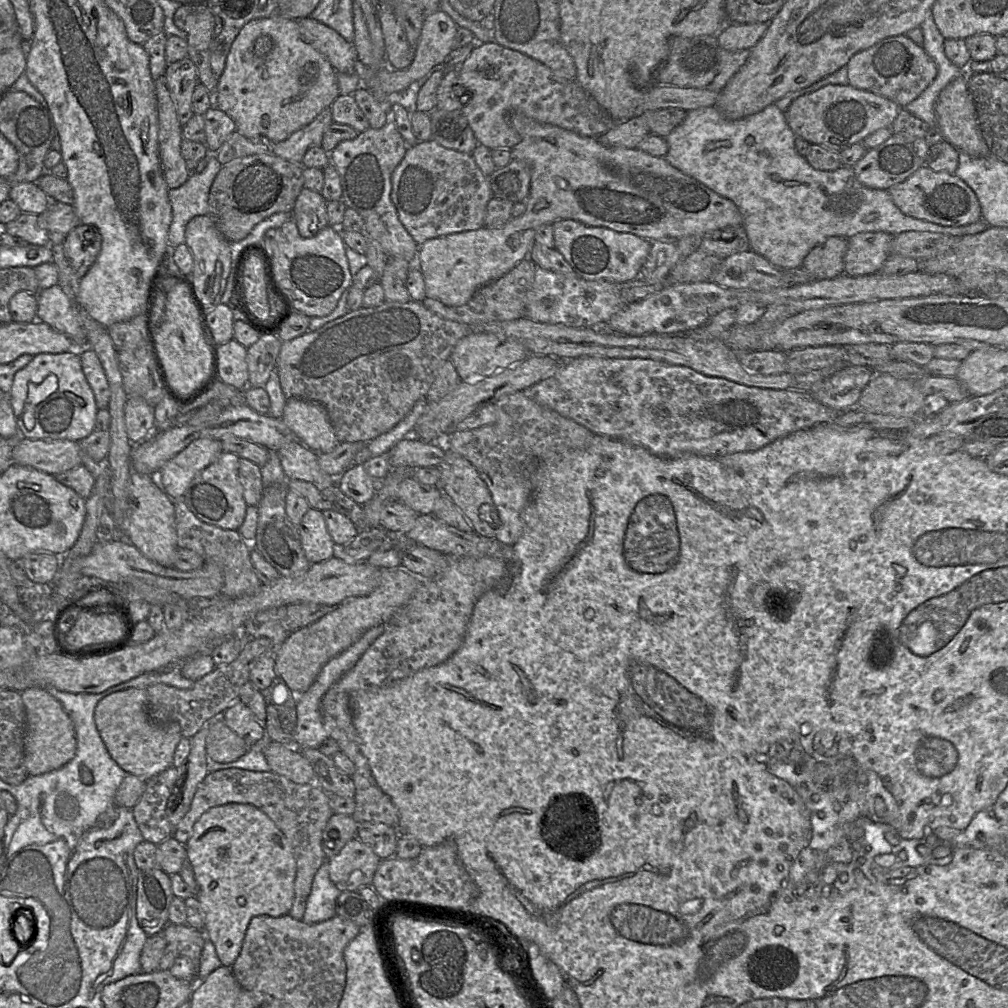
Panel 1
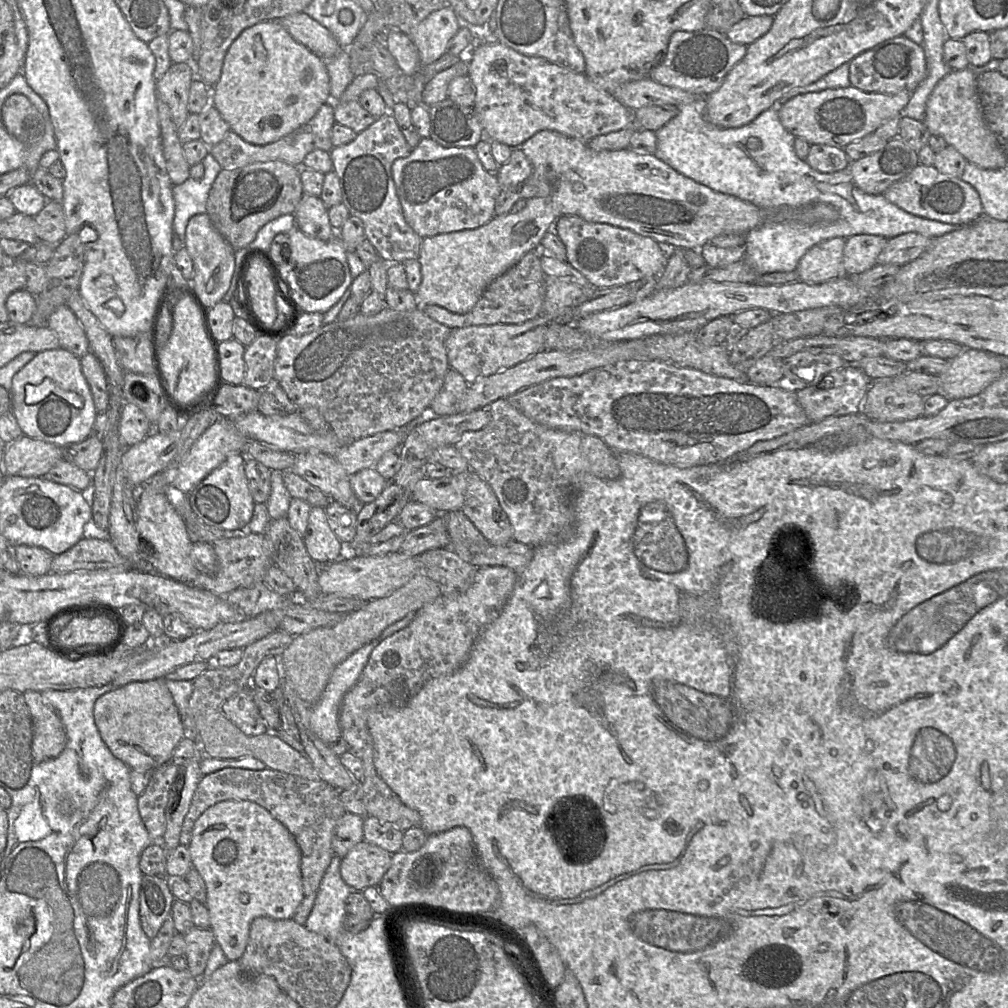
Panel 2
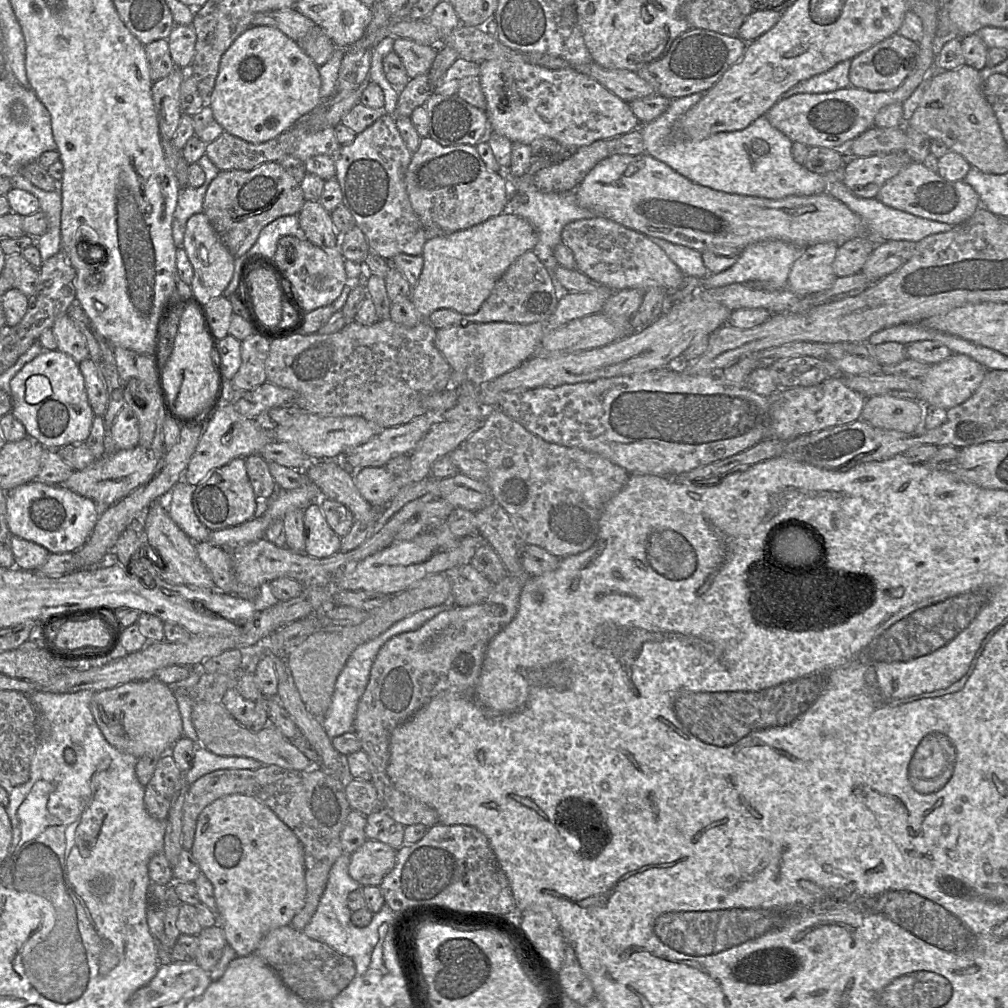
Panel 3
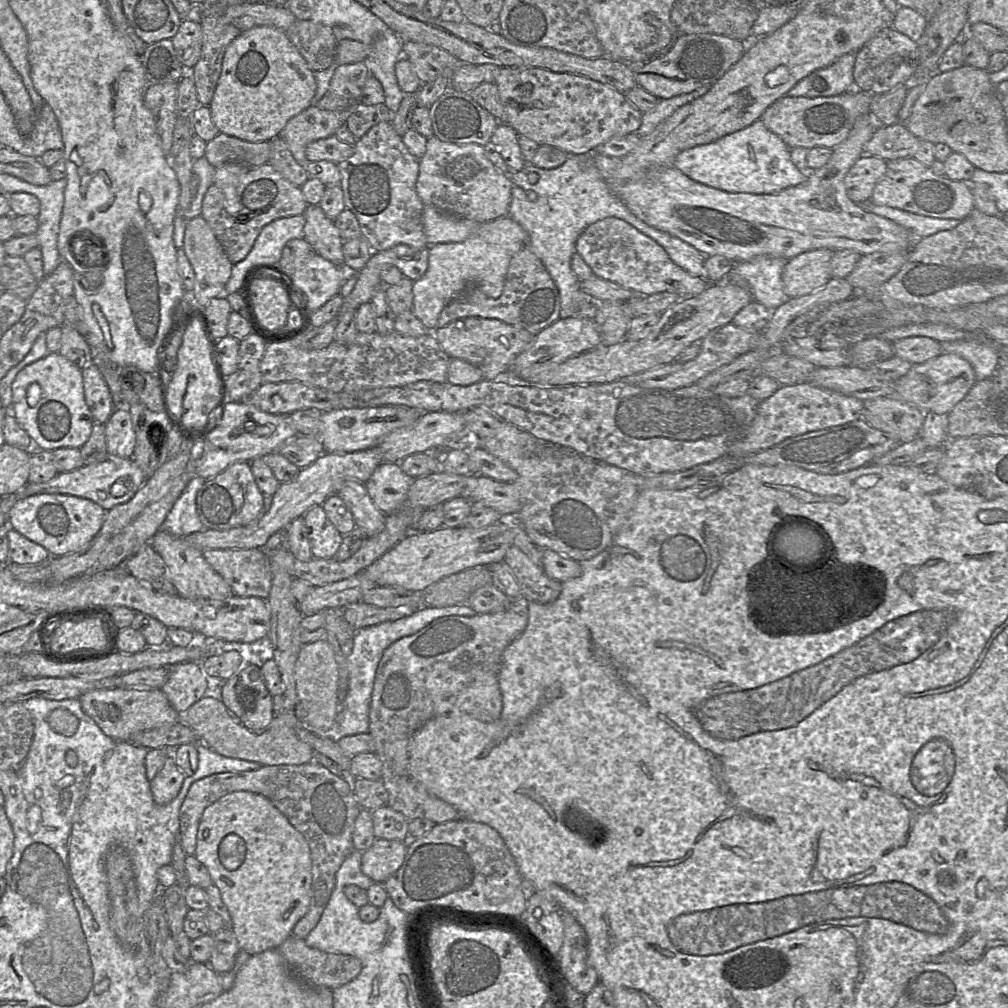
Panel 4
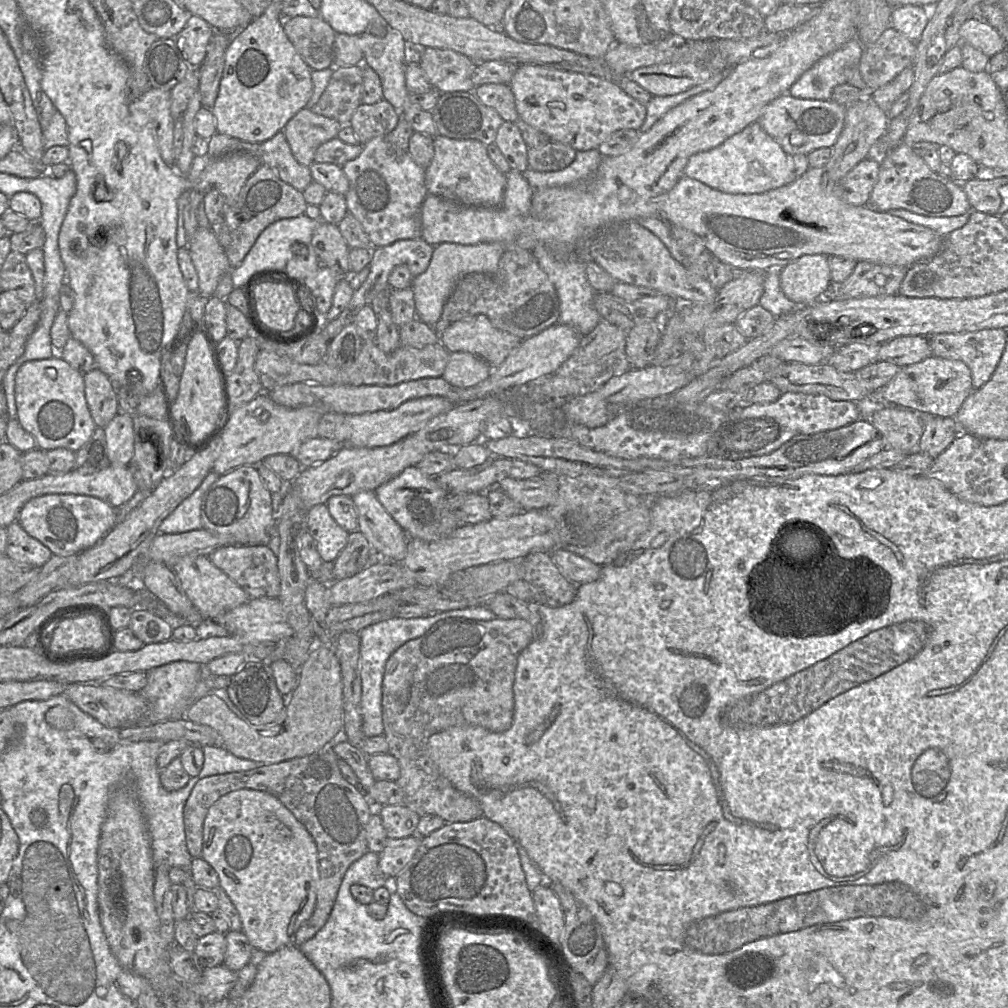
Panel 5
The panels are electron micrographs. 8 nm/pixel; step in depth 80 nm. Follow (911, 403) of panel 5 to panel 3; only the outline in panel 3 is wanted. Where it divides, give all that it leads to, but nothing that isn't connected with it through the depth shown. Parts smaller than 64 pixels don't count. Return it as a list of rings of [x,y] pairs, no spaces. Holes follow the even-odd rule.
[[[953,353],[947,359],[931,364],[927,372],[918,377],[920,379],[920,389],[915,399],[924,406],[932,405],[948,410],[971,397],[984,379],[986,372],[987,369],[970,356]]]

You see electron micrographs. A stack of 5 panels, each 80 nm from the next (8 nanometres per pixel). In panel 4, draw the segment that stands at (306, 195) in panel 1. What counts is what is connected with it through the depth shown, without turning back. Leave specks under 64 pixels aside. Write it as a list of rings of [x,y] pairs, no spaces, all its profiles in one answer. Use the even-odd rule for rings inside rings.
[[[308,205],[303,216],[304,239],[313,251],[338,266],[343,265],[343,239],[334,220],[326,216],[319,205]]]

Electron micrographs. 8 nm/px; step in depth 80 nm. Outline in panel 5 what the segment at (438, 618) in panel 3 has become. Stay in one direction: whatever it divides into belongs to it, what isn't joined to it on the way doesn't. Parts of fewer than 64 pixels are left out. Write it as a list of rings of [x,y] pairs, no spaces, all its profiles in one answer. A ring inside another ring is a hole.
[[[447,617],[437,621],[426,633],[422,636],[409,640],[400,646],[387,660],[384,667],[382,680],[382,721],[383,735],[386,737],[389,744],[388,753],[393,755],[399,762],[401,774],[396,781],[405,793],[405,803],[407,807],[415,811],[418,815],[424,816],[428,814],[438,815],[445,820],[446,823],[451,822],[467,822],[483,816],[483,811],[480,803],[472,796],[467,795],[457,790],[439,771],[429,755],[428,741],[430,737],[438,732],[458,726],[481,726],[492,732],[503,732],[509,729],[512,723],[514,710],[513,684],[515,679],[515,671],[519,654],[533,640],[533,629],[529,622],[523,619],[503,619],[495,618],[488,621],[471,620],[462,617]]]

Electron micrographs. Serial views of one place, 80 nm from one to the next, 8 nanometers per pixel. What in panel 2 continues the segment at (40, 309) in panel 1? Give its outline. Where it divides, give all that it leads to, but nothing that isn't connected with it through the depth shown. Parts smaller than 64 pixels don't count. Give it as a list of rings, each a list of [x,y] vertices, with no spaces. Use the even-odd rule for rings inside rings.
[[[67,305],[59,306],[49,317],[47,326],[58,337],[60,348],[78,358],[90,351],[86,334]]]

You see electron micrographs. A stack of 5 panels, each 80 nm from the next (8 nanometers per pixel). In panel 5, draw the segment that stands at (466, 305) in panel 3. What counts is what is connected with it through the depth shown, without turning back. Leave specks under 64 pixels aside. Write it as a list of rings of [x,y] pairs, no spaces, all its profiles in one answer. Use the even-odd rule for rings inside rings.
[[[483,242],[475,245],[442,243],[435,246],[428,268],[415,277],[412,283],[417,319],[433,327],[440,319],[443,307],[457,282],[465,275],[483,273],[498,277],[499,261],[507,249],[508,246],[501,242]]]

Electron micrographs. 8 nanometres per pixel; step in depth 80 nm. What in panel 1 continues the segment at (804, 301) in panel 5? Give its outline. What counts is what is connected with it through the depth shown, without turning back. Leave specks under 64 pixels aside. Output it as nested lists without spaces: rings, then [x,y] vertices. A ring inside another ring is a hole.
[[[840,236],[828,238],[807,254],[801,267],[815,281],[831,279],[844,273],[844,257],[848,247],[847,239]]]

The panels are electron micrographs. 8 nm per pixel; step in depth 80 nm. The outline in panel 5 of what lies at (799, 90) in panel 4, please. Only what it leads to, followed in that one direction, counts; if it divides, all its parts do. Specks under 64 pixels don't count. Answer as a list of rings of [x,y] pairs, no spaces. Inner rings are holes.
[[[854,38],[840,49],[828,54],[804,72],[790,87],[787,94],[794,98],[831,100],[833,88],[850,84],[866,89],[859,72],[862,45]]]

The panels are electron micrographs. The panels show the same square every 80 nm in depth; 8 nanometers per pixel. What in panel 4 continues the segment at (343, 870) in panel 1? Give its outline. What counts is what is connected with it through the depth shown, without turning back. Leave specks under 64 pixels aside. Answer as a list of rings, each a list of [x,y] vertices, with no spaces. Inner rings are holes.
[[[376,838],[373,845],[369,849],[363,851],[362,871],[374,882],[384,883],[402,866],[407,850],[408,841]]]

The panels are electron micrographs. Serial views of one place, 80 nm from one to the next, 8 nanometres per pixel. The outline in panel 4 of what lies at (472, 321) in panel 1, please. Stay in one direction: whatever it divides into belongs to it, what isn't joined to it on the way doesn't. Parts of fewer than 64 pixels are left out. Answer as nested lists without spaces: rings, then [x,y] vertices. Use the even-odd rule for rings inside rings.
[[[524,247],[519,252],[517,252],[510,260],[505,283],[504,283],[503,292],[498,298],[496,299],[490,298],[487,295],[485,295],[482,291],[480,291],[478,288],[473,287],[473,286],[469,287],[462,295],[460,295],[459,297],[451,301],[441,311],[439,318],[438,318],[438,322],[437,322],[437,328],[443,328],[447,326],[449,323],[456,321],[458,319],[463,319],[463,318],[468,318],[468,317],[480,317],[480,318],[485,318],[485,319],[496,319],[506,324],[513,325],[517,328],[525,329],[529,331],[530,333],[536,335],[540,331],[542,331],[543,329],[545,329],[546,327],[550,326],[551,324],[555,323],[557,320],[560,319],[560,309],[561,309],[561,299],[560,299],[559,291],[555,285],[555,282],[551,278],[550,274],[548,273],[547,269],[545,268],[541,260],[528,247]]]

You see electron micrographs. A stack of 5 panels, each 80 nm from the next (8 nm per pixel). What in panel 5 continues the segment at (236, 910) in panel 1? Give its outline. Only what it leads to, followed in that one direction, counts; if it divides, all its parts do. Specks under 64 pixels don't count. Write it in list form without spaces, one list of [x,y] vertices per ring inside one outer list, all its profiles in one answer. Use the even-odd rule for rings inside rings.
[[[239,789],[219,798],[209,808],[204,821],[201,858],[208,862],[217,872],[220,887],[238,910],[242,922],[241,931],[246,935],[254,950],[260,950],[268,954],[293,943],[298,928],[311,917],[315,908],[319,885],[318,851],[312,836],[305,826],[276,796],[254,789]]]

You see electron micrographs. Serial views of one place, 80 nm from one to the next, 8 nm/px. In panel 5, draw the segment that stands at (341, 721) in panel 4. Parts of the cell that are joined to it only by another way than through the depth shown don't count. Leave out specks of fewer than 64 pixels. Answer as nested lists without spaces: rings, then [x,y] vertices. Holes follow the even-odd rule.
[[[450,610],[434,612],[419,618],[392,617],[384,621],[369,625],[358,632],[360,639],[359,671],[361,679],[360,709],[363,719],[362,730],[366,737],[382,735],[384,731],[382,721],[382,680],[384,667],[400,646],[409,640],[418,638],[426,633],[440,618],[450,617]]]

